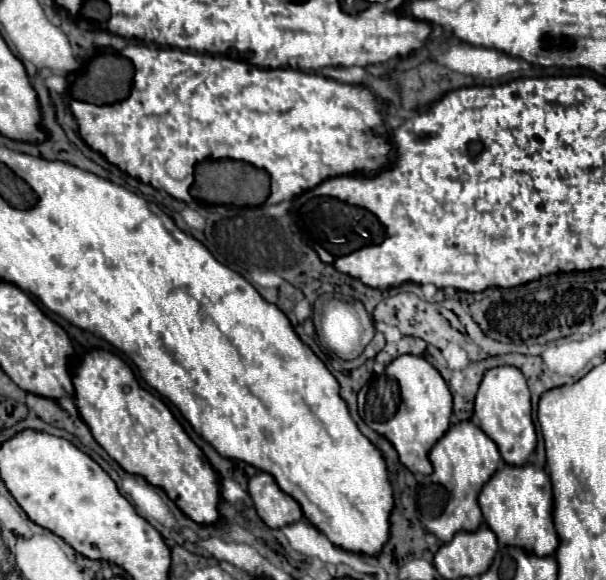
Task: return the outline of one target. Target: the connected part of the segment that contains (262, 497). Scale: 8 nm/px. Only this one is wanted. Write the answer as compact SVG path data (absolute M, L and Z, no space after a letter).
M259 471L249 481L249 495L259 517L273 529L281 529L303 517L301 505L287 493L279 489L273 475Z

